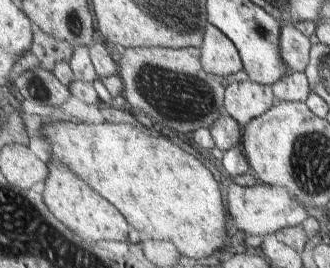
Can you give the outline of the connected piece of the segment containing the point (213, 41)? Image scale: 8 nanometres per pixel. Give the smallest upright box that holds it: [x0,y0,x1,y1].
[201,25,244,78]

